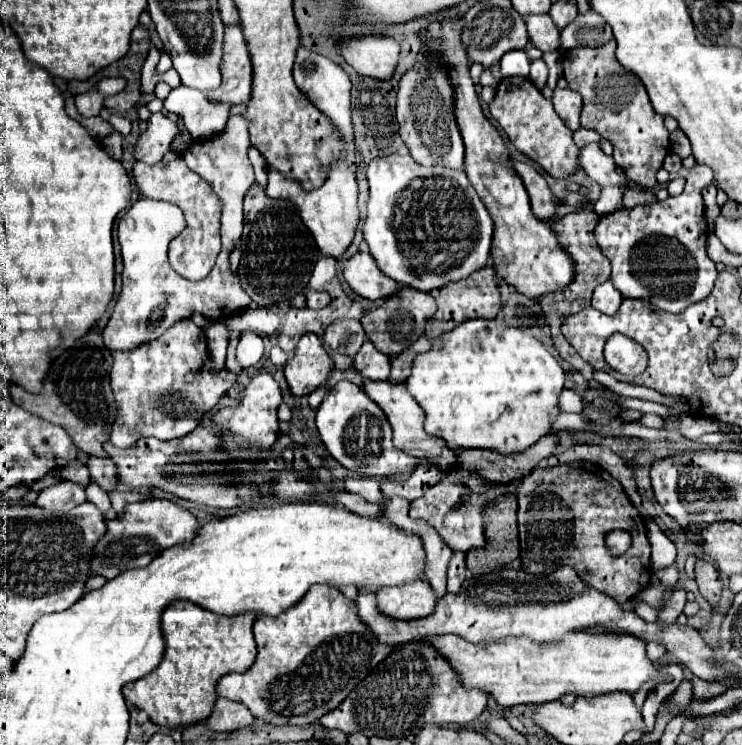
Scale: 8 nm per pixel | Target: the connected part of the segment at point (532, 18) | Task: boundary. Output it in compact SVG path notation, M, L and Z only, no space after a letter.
M529 14L525 16L529 42L543 54L559 48L559 30L551 22L549 14Z

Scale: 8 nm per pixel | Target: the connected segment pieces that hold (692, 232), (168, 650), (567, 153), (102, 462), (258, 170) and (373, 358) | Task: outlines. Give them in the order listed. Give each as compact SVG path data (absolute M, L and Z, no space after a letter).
M695 164L679 196L635 208L619 208L599 218L595 240L611 262L611 284L625 298L643 298L665 312L677 314L709 296L717 278L715 262L705 252L707 222L701 192L709 184L713 184L713 170Z
M189 600L169 604L161 614L161 630L165 638L163 660L153 672L123 688L125 700L135 708L145 710L155 724L165 728L205 720L217 700L217 680L229 672L245 672L253 664L257 648L251 626L255 618L255 612L219 616Z
M505 78L495 94L495 100L489 104L491 116L505 130L509 142L521 150L525 156L535 160L547 174L553 178L567 178L577 170L577 146L573 142L573 132L561 122L553 110L551 100L545 100L543 94L527 78Z
M89 456L87 460L87 468L91 474L91 480L95 484L99 484L101 488L105 488L107 492L111 488L115 488L117 484L117 470L113 466L113 462L109 458L97 458L97 456Z
M251 146L249 148L249 160L251 160L251 164L253 166L253 170L255 173L256 183L259 184L263 189L267 187L267 162L265 162L265 158L263 158L263 154L255 148L255 146Z
M365 340L361 350L355 354L353 366L361 374L365 374L365 378L373 378L373 380L389 378L389 356L381 354L369 340Z

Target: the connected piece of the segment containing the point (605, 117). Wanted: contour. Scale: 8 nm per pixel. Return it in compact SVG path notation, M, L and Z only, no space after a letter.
M615 40L599 48L573 48L563 54L563 76L567 86L583 96L581 126L597 130L613 144L613 160L625 168L629 180L645 190L657 186L657 172L669 154L669 130L645 92L641 80L627 72L615 58Z

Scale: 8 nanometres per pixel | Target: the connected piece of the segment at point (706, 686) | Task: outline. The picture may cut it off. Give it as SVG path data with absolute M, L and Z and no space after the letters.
M689 672L689 678L693 682L693 694L695 694L697 700L713 698L713 696L717 696L717 694L721 694L725 690L721 684L717 684L717 682L705 682L705 680L697 678L697 676L693 676L691 672Z

